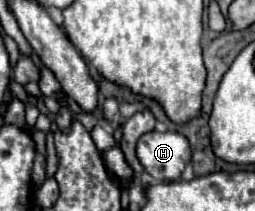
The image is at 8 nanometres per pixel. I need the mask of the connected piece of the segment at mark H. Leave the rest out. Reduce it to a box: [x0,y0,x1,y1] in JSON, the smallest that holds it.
[136,131,192,181]

